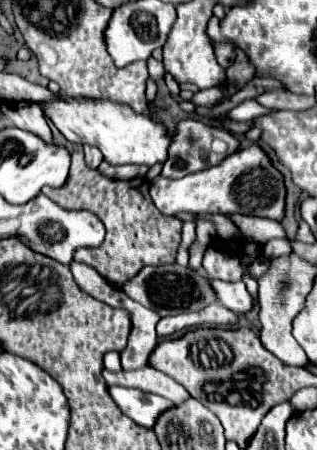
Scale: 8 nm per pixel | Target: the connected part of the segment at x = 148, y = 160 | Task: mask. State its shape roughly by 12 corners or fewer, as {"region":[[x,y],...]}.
{"region":[[70,97],[38,103],[72,143],[110,165],[166,159],[164,125],[130,105]]}

